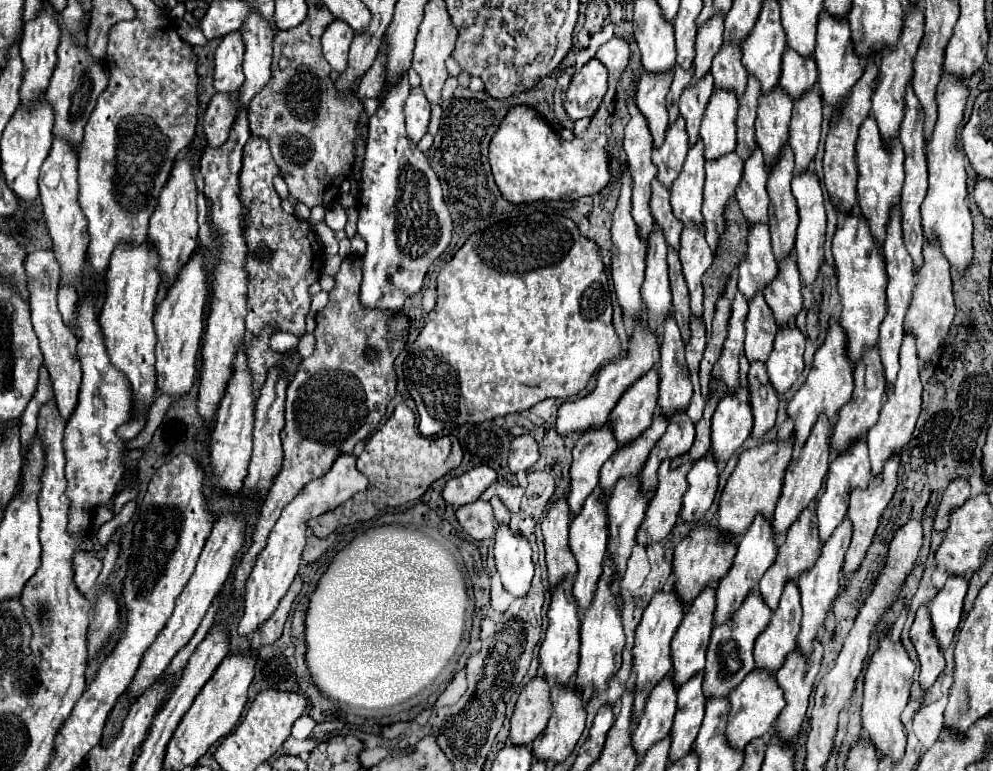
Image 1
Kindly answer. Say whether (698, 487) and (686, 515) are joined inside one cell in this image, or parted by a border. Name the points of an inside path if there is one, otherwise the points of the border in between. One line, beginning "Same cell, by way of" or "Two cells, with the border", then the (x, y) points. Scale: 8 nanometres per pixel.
Same cell, by way of (691, 501)

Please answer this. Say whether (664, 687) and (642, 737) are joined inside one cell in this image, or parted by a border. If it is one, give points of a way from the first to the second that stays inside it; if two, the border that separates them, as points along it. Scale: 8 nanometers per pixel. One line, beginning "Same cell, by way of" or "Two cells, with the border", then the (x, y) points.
Same cell, by way of (648, 734)

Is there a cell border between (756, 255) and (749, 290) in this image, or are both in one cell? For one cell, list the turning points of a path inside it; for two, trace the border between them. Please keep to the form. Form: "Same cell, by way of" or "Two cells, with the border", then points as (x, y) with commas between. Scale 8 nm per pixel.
Same cell, by way of (753, 285)

